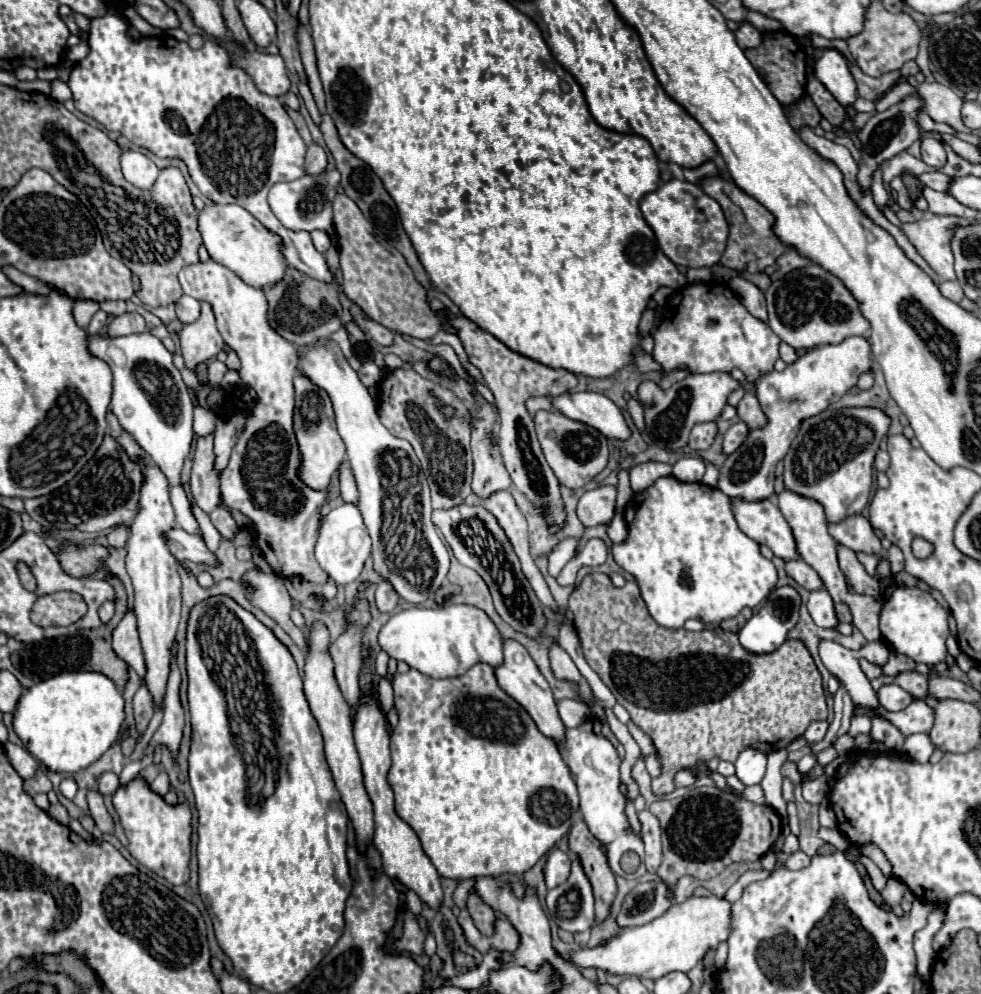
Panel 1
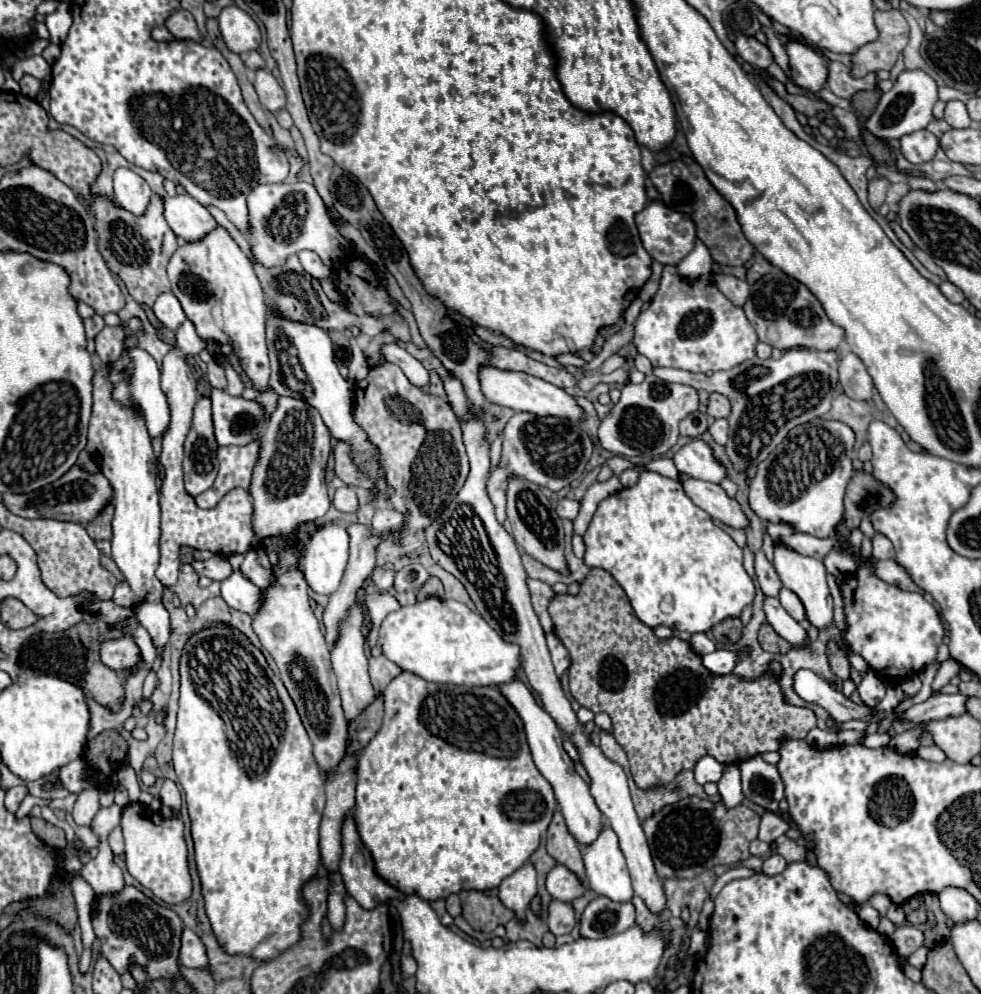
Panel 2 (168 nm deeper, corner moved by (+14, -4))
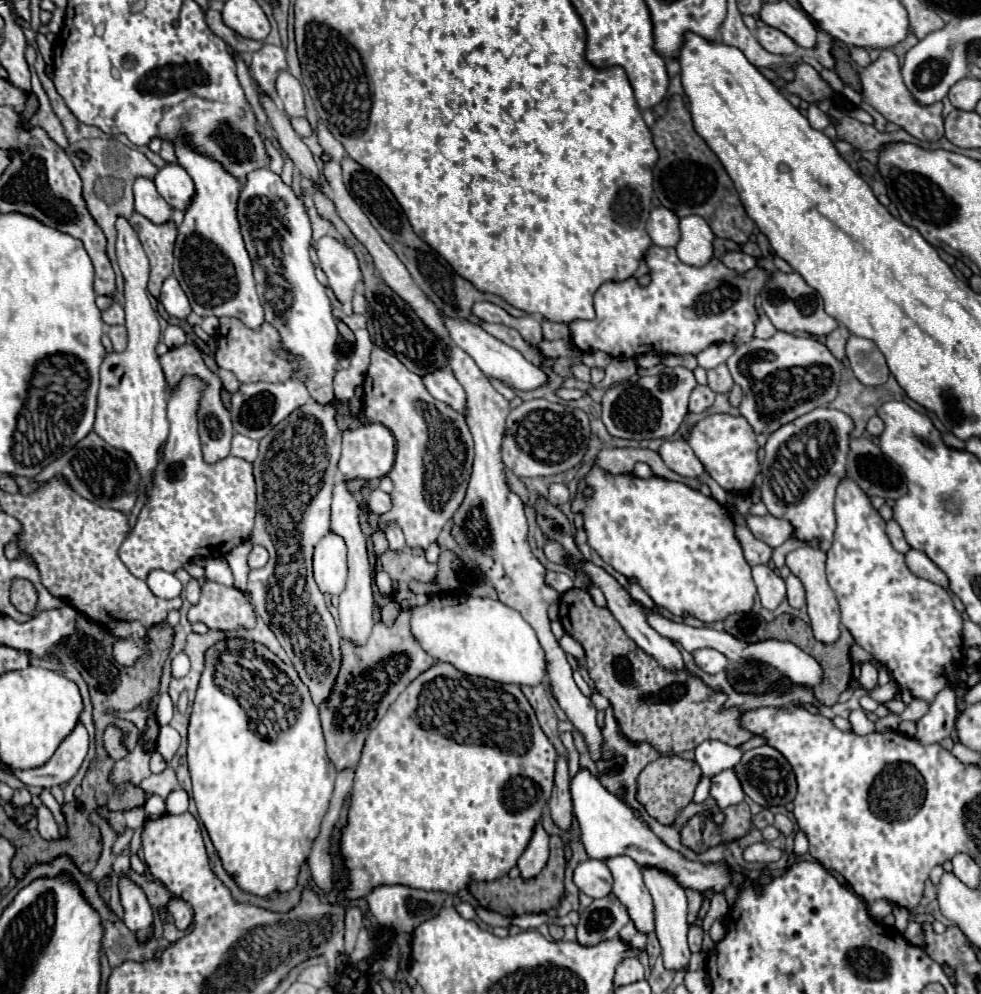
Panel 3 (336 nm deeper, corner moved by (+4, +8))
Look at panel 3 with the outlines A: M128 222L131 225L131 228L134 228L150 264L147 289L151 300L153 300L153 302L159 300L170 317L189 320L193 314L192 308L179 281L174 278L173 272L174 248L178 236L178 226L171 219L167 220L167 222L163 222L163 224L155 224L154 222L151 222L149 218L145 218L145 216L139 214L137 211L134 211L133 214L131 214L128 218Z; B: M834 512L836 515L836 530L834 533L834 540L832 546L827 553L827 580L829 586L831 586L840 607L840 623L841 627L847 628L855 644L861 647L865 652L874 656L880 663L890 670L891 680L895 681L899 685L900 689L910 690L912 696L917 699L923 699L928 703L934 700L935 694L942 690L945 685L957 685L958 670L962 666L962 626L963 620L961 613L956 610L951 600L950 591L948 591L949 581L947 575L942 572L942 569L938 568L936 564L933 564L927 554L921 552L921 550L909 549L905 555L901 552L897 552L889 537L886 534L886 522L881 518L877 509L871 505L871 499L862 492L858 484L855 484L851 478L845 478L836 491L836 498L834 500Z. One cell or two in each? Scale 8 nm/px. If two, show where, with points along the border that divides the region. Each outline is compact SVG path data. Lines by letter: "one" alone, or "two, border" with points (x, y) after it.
A: two, border (173, 275), (169, 275), (162, 282), (159, 299)
B: two, border (904, 555), (904, 562), (916, 575), (929, 579), (947, 589)

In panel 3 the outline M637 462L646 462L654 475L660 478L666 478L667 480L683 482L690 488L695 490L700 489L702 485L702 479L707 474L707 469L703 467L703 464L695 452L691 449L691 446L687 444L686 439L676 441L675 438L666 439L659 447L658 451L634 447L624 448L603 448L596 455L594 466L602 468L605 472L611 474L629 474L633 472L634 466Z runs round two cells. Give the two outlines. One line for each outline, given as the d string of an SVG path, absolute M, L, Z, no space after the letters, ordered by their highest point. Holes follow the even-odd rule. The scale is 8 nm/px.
M675 438L666 439L659 447L658 454L671 471L683 477L703 479L707 474L707 469L685 438L678 441Z
M634 447L624 448L603 448L596 455L594 466L602 468L605 472L611 474L629 474L633 472L634 466L637 462L646 462L654 475L667 480L683 482L690 488L695 490L700 489L702 479L686 478L675 471L671 471L667 464L664 463L658 451Z

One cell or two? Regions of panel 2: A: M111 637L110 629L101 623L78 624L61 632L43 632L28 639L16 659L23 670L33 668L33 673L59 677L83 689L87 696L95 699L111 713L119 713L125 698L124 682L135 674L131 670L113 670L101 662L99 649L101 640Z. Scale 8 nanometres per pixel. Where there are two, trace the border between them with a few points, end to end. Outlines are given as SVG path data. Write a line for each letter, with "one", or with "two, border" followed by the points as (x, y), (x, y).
A: one

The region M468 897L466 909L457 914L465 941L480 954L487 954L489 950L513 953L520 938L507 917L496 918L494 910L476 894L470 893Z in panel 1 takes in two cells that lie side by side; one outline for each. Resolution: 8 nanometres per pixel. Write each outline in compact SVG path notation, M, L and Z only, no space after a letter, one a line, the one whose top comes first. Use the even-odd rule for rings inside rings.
M470 893L468 897L466 909L470 912L473 923L475 923L479 932L482 932L484 935L491 935L496 919L494 910L488 904L484 904L476 894Z
M467 909L459 910L457 917L465 941L480 954L487 954L489 950L513 953L517 949L520 938L515 928L512 928L511 923L508 923L507 917L495 919L491 935L479 932Z

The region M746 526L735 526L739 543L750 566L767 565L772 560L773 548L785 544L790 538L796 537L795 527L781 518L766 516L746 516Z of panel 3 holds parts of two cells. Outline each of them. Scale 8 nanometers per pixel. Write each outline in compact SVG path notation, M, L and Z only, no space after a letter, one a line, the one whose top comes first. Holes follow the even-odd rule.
M767 513L766 516L746 516L746 527L755 535L756 539L763 540L771 548L777 548L785 544L790 538L796 537L795 527L781 518L775 518Z
M735 526L735 532L739 543L743 547L743 553L750 566L767 565L772 560L773 552L771 546L763 543L763 540L755 538L746 526Z

